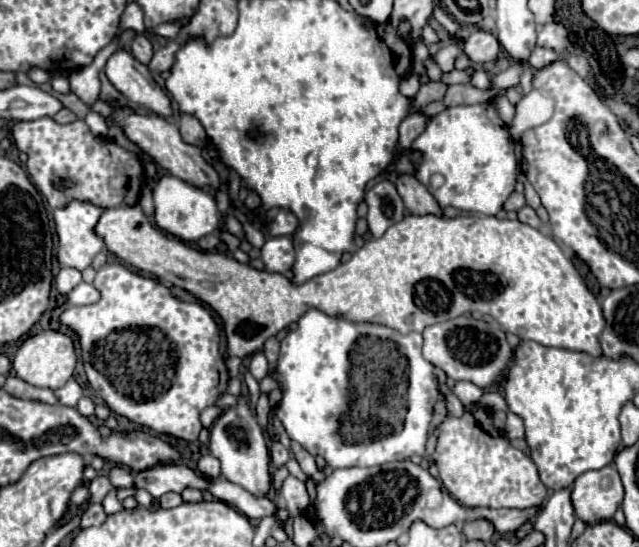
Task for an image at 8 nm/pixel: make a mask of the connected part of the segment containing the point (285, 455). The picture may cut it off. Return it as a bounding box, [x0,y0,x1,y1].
[269,442,289,468]

